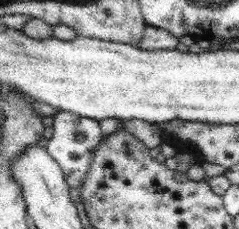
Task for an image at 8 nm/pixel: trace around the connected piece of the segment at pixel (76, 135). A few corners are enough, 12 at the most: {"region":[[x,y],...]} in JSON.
{"region":[[59,110],[43,147],[72,187],[87,179],[99,121]]}

